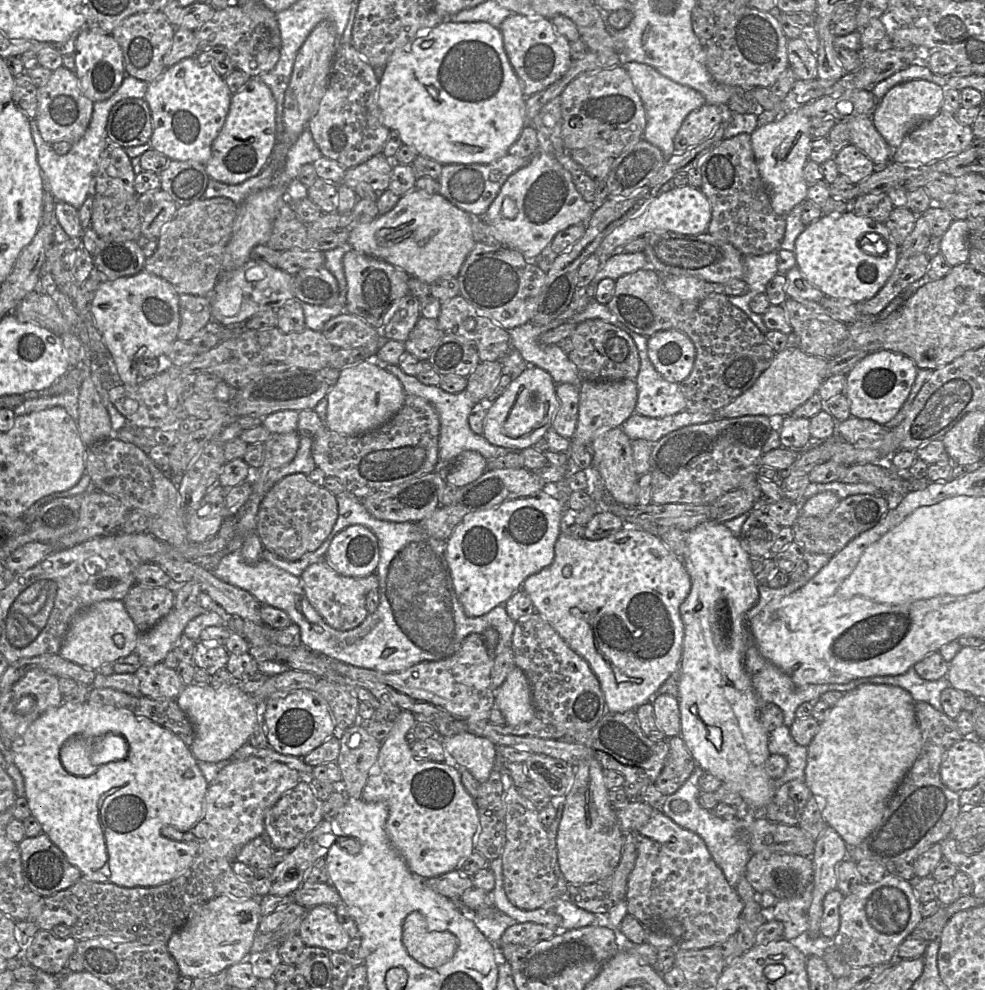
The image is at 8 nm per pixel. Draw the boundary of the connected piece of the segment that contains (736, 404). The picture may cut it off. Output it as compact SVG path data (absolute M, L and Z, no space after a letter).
M789 344L784 350L776 353L770 366L748 390L716 412L718 419L747 415L789 416L818 391L827 377L827 359L809 355L795 344Z

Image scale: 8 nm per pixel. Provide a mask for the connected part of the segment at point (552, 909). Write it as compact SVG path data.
M501 857L489 862L495 887L492 899L496 908L512 918L516 923L533 922L552 928L555 934L591 925L596 915L575 906L567 898L554 898L535 910L521 910L507 898L503 883Z

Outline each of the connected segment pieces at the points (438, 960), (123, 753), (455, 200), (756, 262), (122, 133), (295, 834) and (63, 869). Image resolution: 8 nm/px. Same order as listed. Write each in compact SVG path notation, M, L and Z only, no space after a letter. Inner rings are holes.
M419 911L411 912L404 920L402 943L410 957L430 969L446 964L458 946L457 938L449 931L429 931Z
M106 734L93 744L84 738L71 738L60 749L60 761L70 774L88 777L101 764L123 760L128 754L126 740L116 734Z
M506 154L489 163L448 164L442 166L439 194L469 215L484 216L502 185L518 169L531 163L531 156L520 158Z
M772 251L763 255L743 255L744 276L748 291L741 296L728 296L734 306L741 309L762 333L769 329L763 321L763 315L756 314L750 309L752 299L765 293L768 282L778 273L778 252Z
M126 98L111 109L107 121L109 142L123 148L150 141L153 124L150 108L144 98Z
M303 778L293 789L287 791L271 807L264 818L266 841L273 848L293 850L323 820L324 802L319 800L310 784L309 778Z
M44 832L35 837L25 837L18 845L24 880L29 888L41 897L65 890L82 877L81 871L66 860L63 852Z

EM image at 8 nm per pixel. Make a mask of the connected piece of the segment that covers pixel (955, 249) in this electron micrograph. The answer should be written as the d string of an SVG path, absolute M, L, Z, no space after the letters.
M953 220L941 237L940 254L951 267L968 262L969 227L966 220Z

